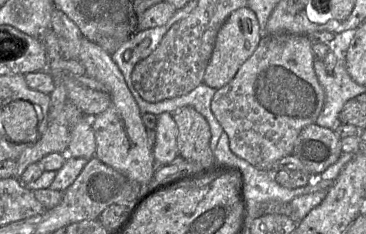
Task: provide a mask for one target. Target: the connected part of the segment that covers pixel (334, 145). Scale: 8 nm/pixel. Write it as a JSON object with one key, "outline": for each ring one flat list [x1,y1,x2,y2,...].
{"outline":[[313,123,299,133,292,155,301,160,311,175,320,175,342,153,341,138,335,131]]}

